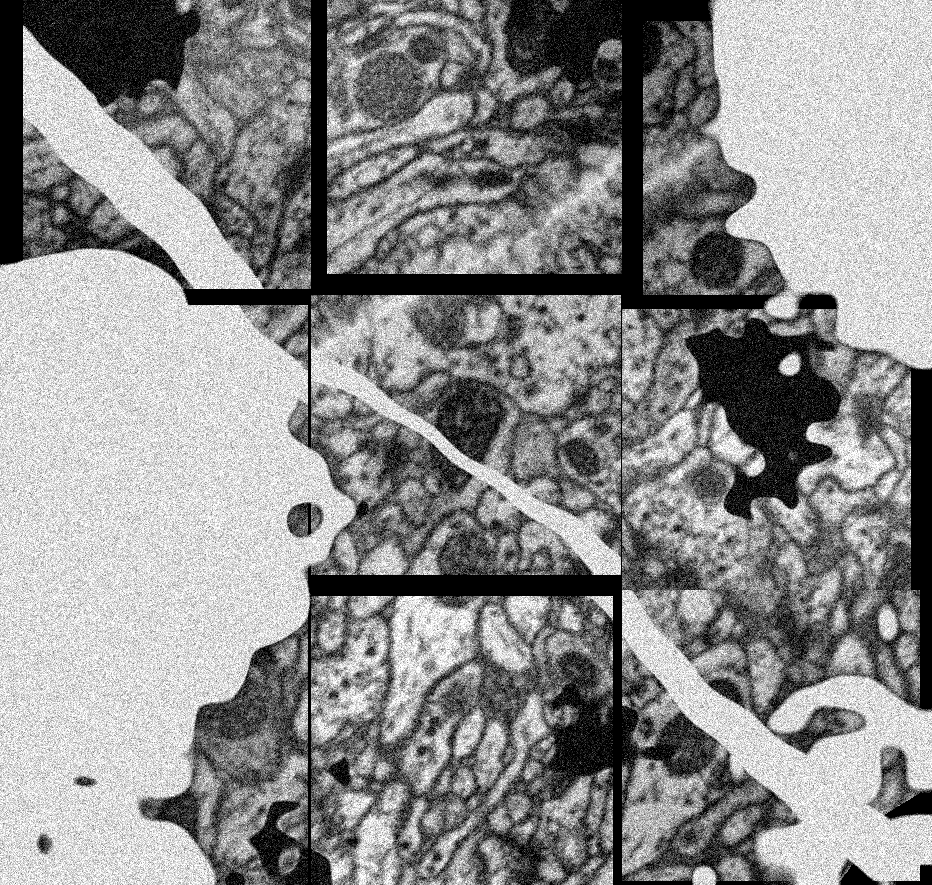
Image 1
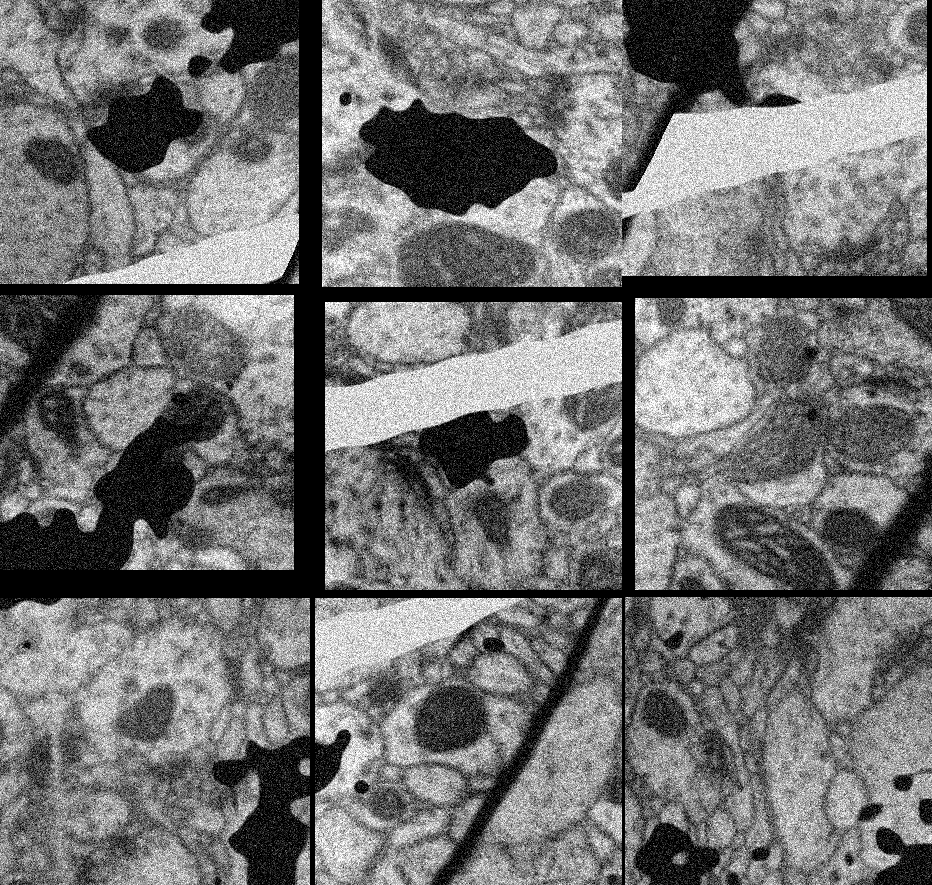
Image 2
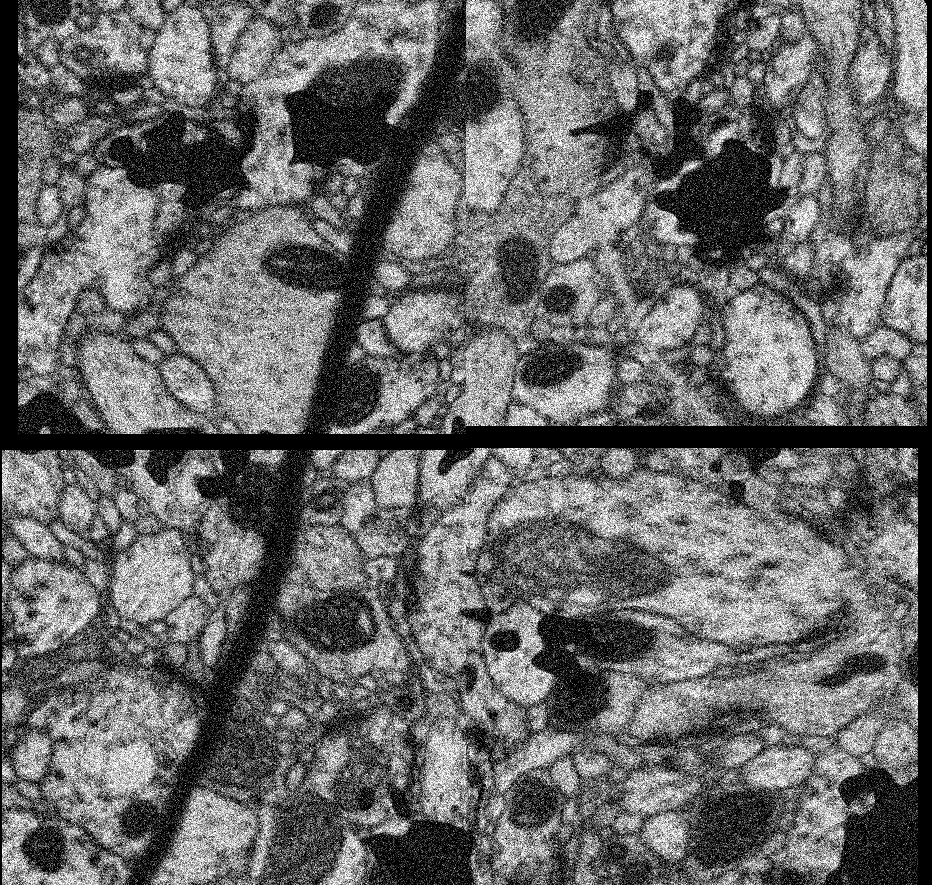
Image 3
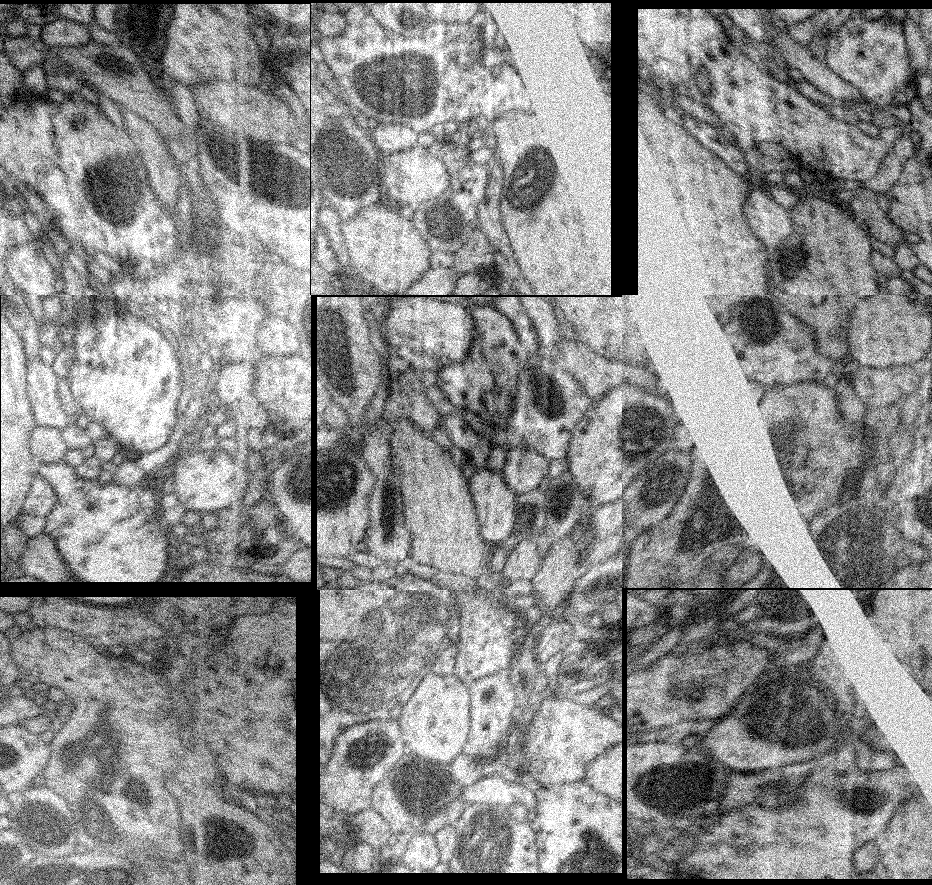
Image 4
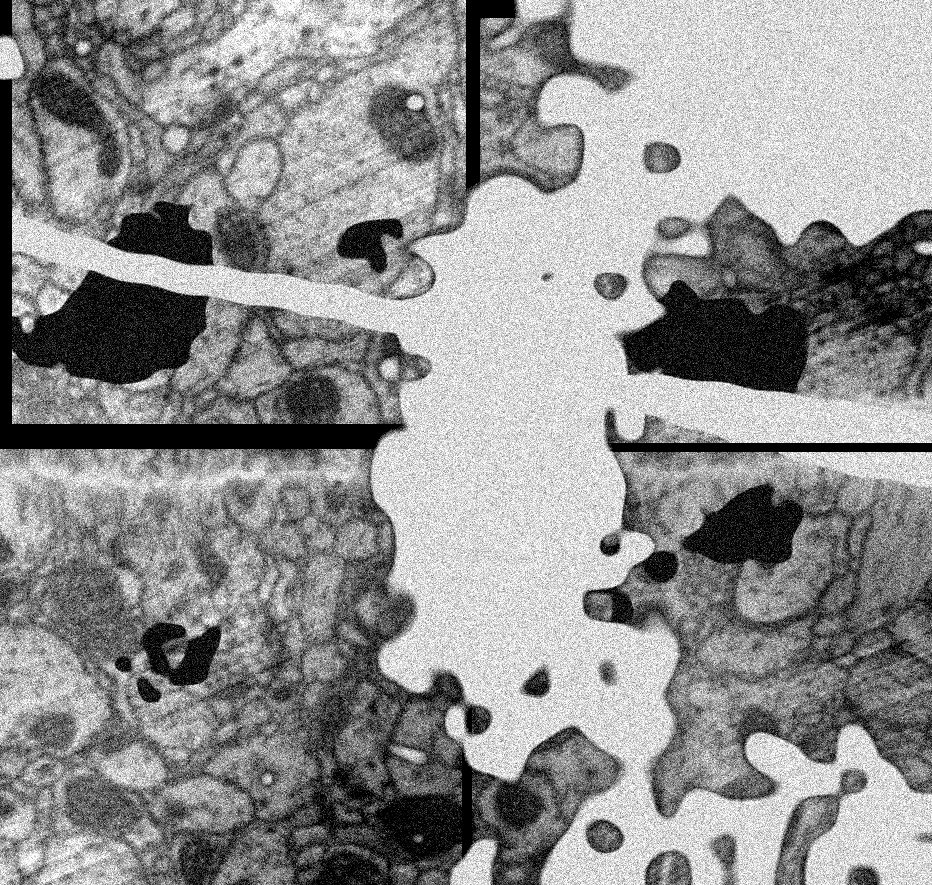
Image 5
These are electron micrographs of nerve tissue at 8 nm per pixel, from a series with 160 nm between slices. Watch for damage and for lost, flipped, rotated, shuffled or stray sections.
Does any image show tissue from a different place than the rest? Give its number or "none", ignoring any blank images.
1

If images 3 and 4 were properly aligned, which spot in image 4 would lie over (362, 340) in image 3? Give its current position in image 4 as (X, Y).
(514, 327)

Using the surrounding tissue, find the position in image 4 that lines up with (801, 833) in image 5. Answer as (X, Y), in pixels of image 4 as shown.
(67, 804)

